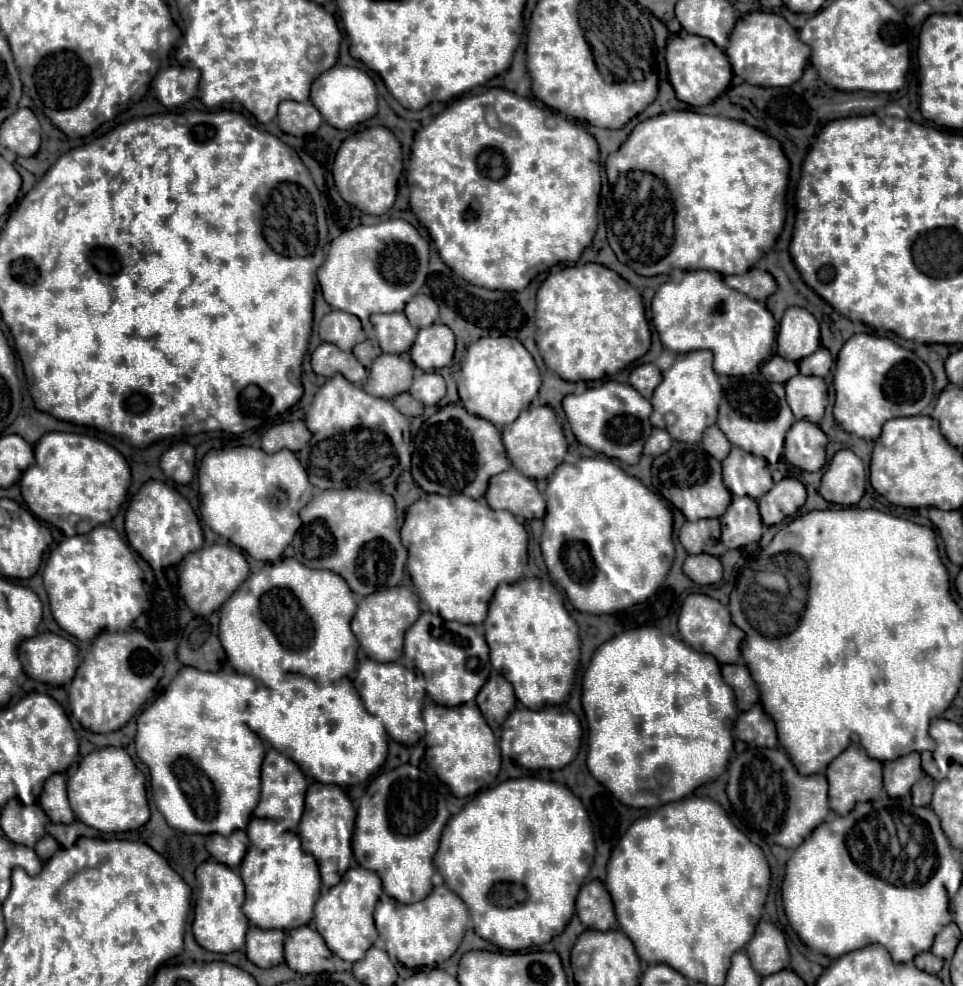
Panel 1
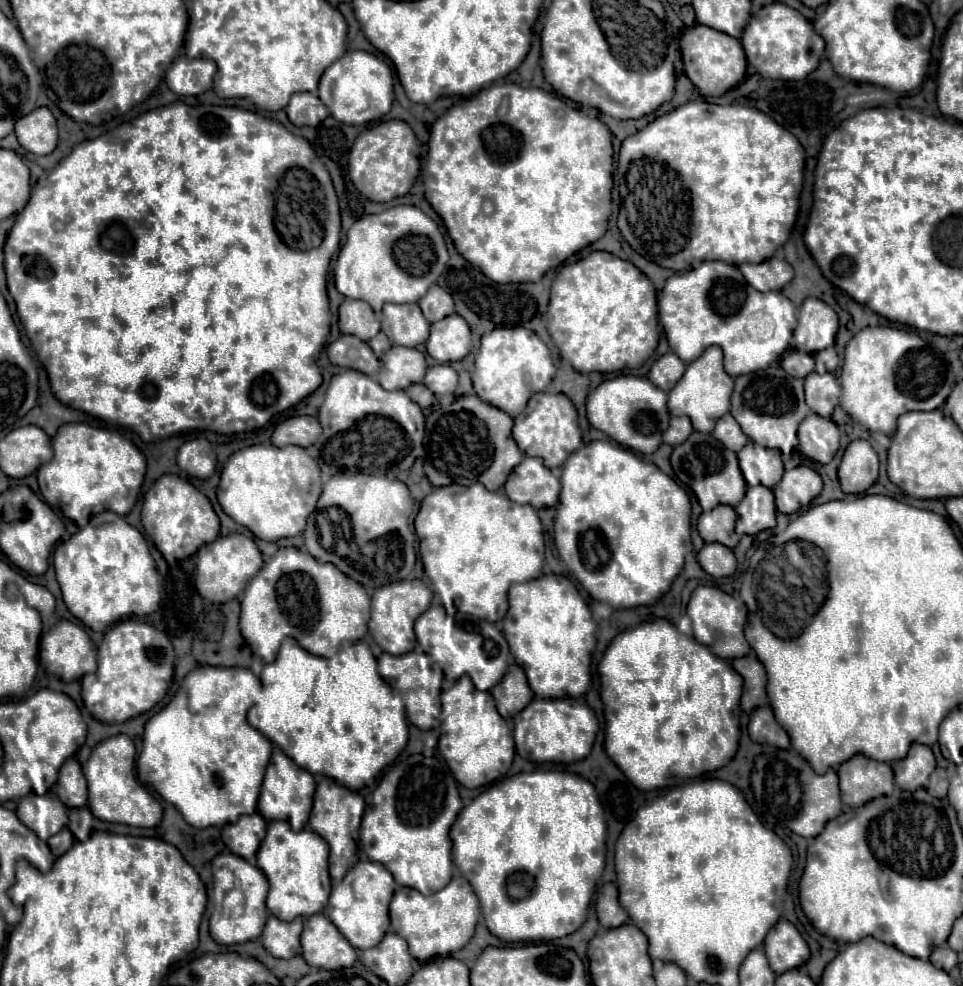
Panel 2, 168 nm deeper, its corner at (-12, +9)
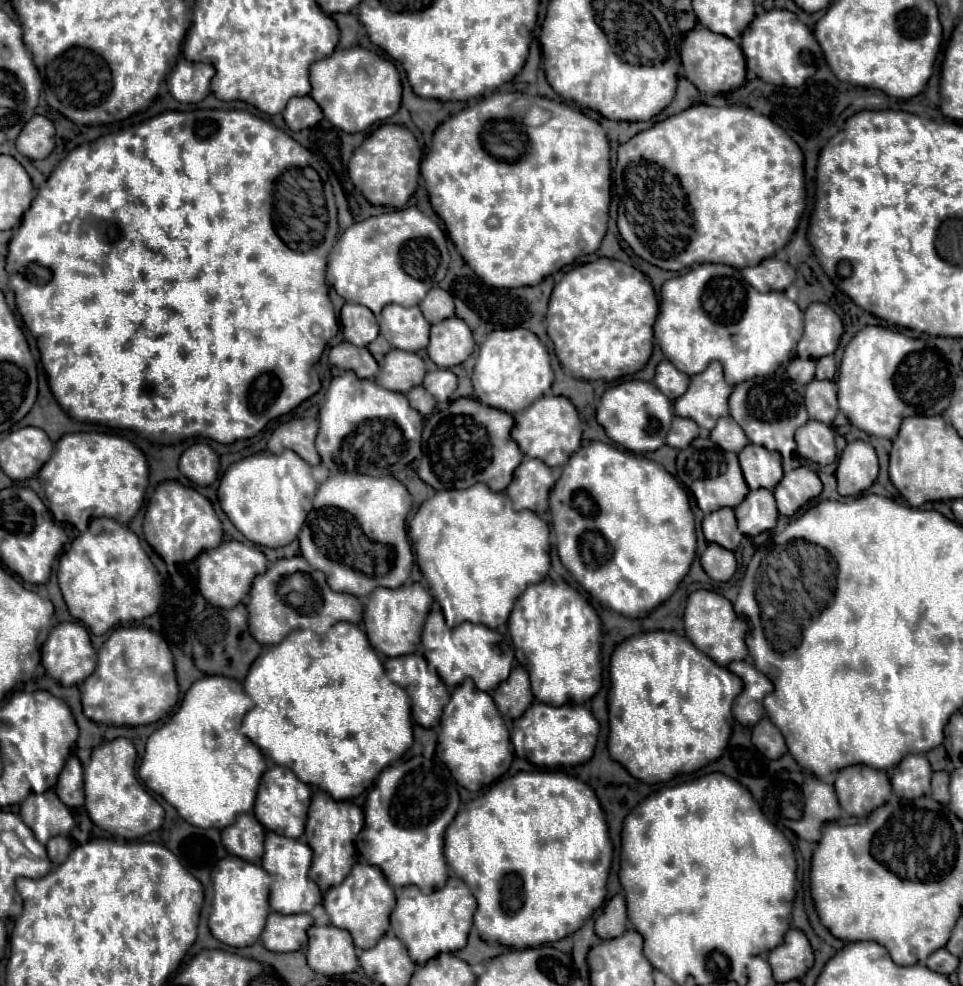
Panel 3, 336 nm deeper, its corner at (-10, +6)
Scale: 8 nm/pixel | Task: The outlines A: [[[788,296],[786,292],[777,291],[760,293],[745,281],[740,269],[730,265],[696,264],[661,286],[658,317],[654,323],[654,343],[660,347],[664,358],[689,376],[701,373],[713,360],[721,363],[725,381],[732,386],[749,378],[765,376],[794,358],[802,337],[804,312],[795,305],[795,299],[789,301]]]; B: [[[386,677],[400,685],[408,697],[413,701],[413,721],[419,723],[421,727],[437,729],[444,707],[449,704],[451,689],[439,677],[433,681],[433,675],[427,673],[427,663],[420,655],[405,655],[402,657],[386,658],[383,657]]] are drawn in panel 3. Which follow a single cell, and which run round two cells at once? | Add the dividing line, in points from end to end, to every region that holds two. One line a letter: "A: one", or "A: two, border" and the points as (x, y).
A: one
B: one

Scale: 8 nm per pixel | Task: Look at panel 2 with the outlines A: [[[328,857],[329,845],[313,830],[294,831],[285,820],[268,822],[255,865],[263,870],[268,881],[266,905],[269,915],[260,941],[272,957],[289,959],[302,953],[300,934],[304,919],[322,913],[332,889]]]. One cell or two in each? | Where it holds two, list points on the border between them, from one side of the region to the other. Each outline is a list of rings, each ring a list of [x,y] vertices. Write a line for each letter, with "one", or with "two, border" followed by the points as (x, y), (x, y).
A: two, border (269, 914), (284, 920), (298, 916), (304, 918)

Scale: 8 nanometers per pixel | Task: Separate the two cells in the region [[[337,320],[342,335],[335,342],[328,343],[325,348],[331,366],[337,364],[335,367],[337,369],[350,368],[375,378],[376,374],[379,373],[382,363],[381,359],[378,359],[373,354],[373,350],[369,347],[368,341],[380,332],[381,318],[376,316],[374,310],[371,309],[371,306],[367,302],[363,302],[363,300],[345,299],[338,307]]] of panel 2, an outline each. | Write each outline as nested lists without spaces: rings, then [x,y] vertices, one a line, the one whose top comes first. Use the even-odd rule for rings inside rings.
[[[345,299],[338,307],[338,327],[342,335],[368,342],[380,332],[381,318],[363,300]]]
[[[341,335],[335,342],[328,343],[325,349],[331,366],[337,364],[337,369],[350,368],[375,378],[382,365],[381,359],[373,354],[368,342],[352,335]]]

